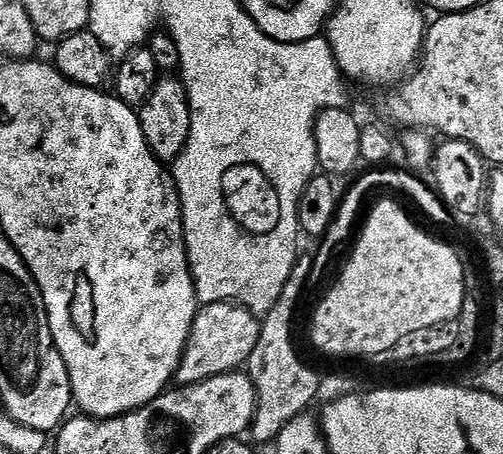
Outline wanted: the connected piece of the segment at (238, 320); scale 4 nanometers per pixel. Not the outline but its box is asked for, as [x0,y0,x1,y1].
[174,301,260,385]

